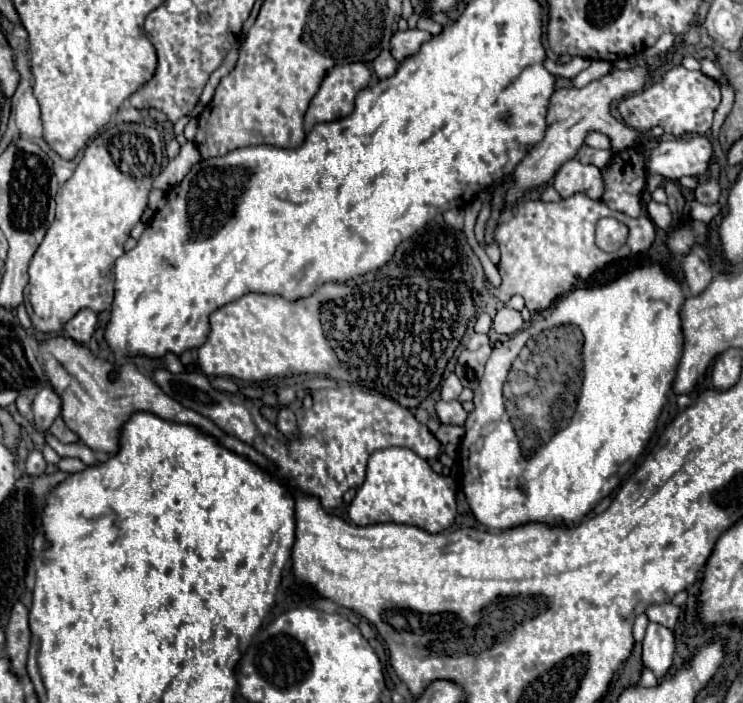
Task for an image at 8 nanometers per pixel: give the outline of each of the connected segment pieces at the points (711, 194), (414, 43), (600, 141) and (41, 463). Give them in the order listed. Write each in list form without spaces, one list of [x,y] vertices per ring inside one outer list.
[[[710,164],[710,178],[706,182],[700,182],[694,190],[696,200],[702,204],[716,204],[720,198],[720,164]]]
[[[406,30],[406,32],[396,32],[390,40],[390,52],[392,56],[402,62],[408,56],[414,56],[420,46],[424,42],[428,42],[432,38],[430,32],[422,32],[422,30]]]
[[[590,132],[588,138],[586,138],[586,144],[592,146],[592,148],[608,150],[610,148],[610,138],[606,134],[600,134],[600,132]]]
[[[34,450],[34,452],[30,452],[30,456],[28,456],[28,460],[26,460],[26,472],[30,474],[30,476],[42,476],[44,472],[46,472],[46,460],[44,460],[44,456],[42,456],[42,452],[40,450]]]

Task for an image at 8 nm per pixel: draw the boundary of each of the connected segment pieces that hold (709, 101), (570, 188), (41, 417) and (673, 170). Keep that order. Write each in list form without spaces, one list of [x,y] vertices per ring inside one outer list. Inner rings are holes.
[[[684,66],[670,68],[656,88],[640,90],[620,102],[618,110],[624,122],[632,128],[666,128],[666,134],[682,136],[688,132],[706,134],[712,126],[712,114],[720,104],[720,86],[716,80],[704,76],[702,72],[690,72]],[[640,94],[640,96],[638,96]]]
[[[572,158],[556,172],[554,188],[562,198],[570,198],[582,192],[592,200],[600,200],[600,196],[604,194],[602,172],[592,164],[580,164],[576,158]]]
[[[46,384],[40,390],[40,394],[34,398],[34,404],[32,404],[32,416],[34,416],[36,426],[42,430],[48,430],[54,418],[60,414],[60,406],[62,406],[60,396],[50,384]]]
[[[706,136],[660,140],[660,144],[648,154],[648,172],[660,174],[668,180],[700,176],[708,172],[712,158],[714,148]]]

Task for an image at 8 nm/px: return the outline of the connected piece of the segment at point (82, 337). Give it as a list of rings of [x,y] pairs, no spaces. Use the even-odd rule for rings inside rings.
[[[84,308],[84,310],[80,310],[70,322],[66,322],[64,332],[66,332],[74,342],[86,344],[86,342],[92,338],[92,334],[94,334],[96,322],[98,322],[96,312],[92,312],[90,308]]]

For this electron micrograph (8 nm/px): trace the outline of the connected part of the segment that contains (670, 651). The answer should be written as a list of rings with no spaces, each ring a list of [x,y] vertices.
[[[650,622],[646,628],[642,648],[644,648],[642,650],[644,666],[650,668],[656,678],[662,678],[668,672],[668,668],[672,666],[672,658],[674,658],[674,650],[676,650],[674,632],[662,624]]]

